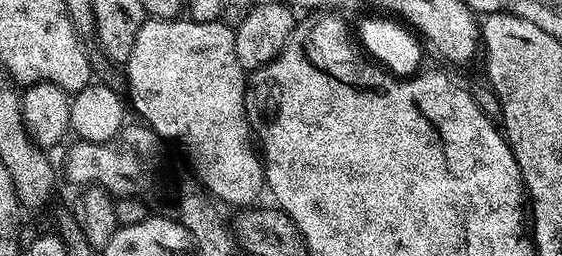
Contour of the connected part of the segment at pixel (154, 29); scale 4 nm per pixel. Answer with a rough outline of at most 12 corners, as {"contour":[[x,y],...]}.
{"contour":[[147,18],[126,59],[141,122],[215,200],[264,191],[235,28]]}

